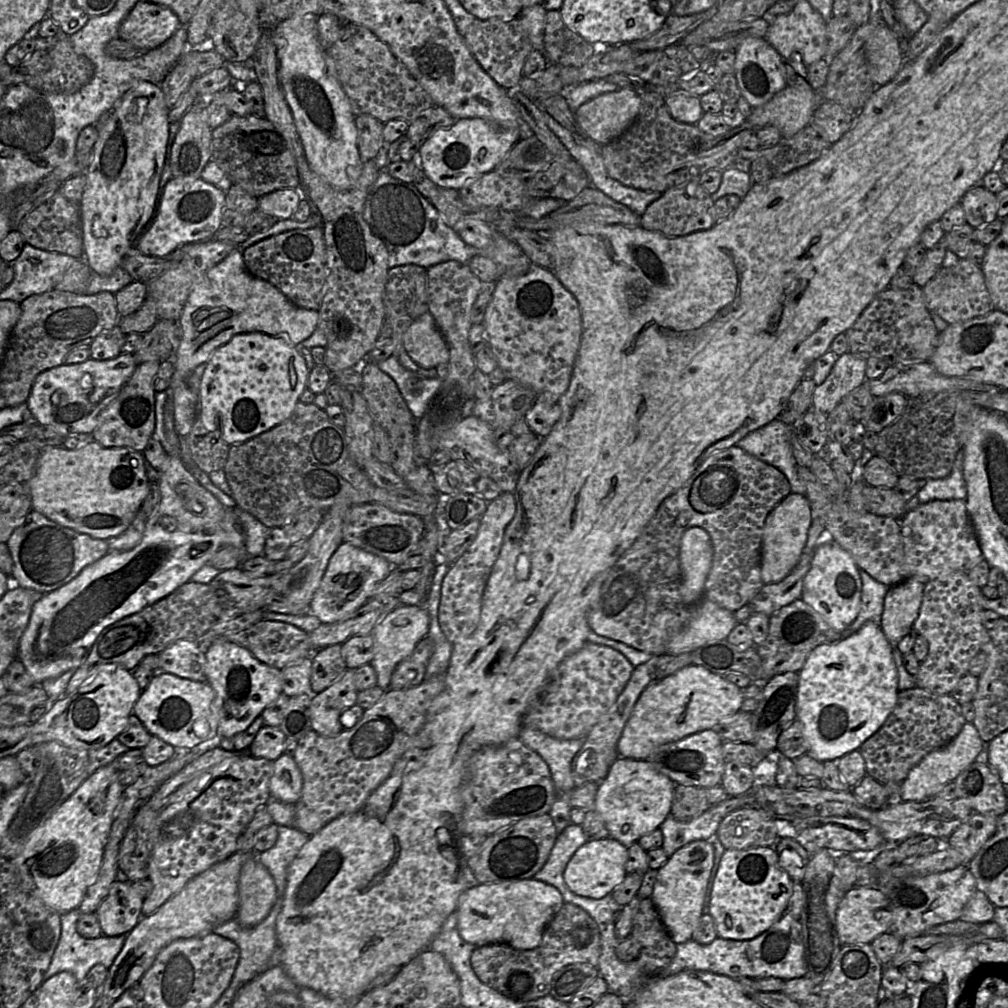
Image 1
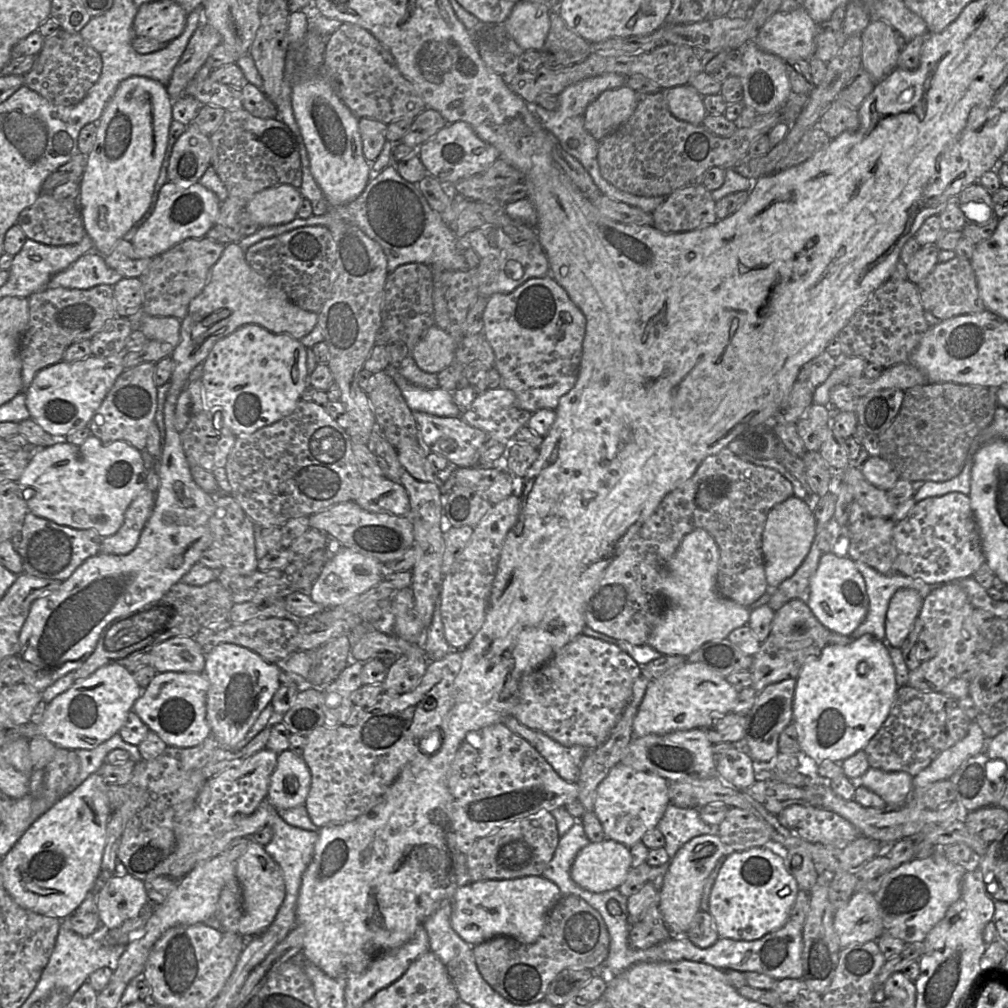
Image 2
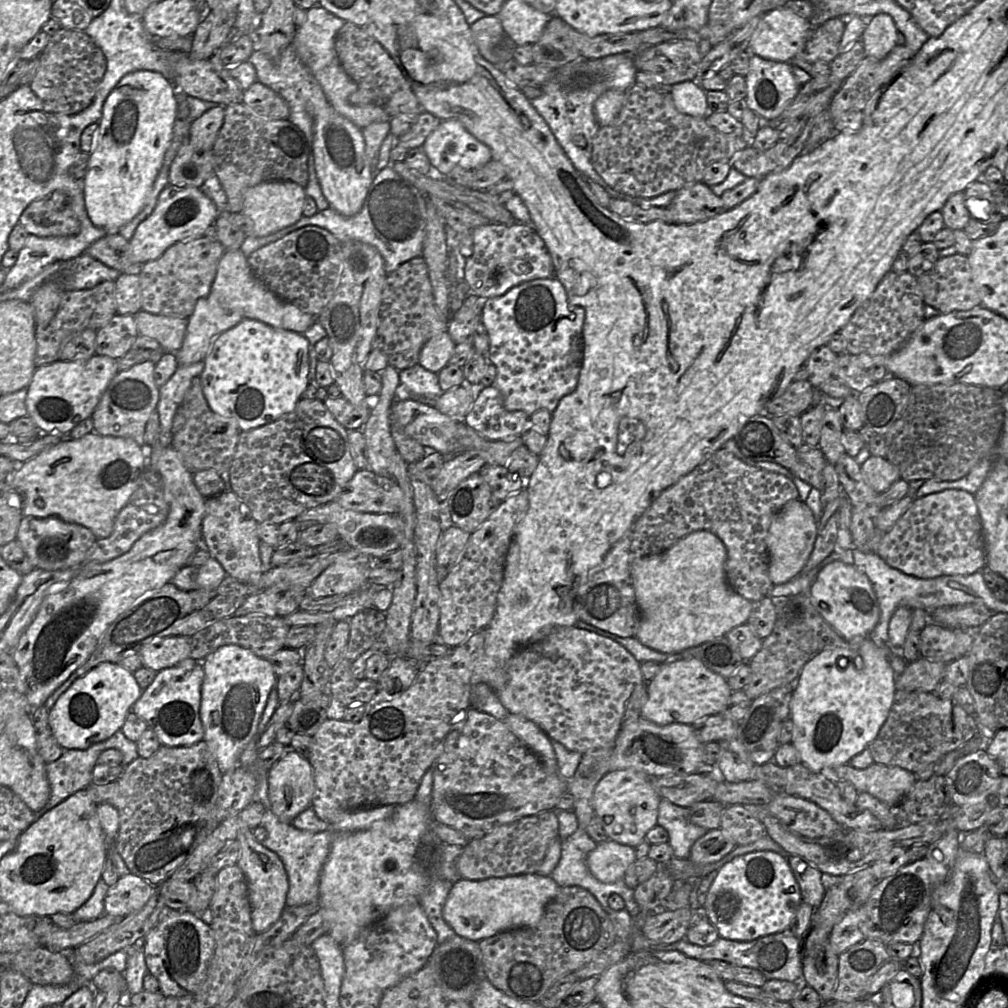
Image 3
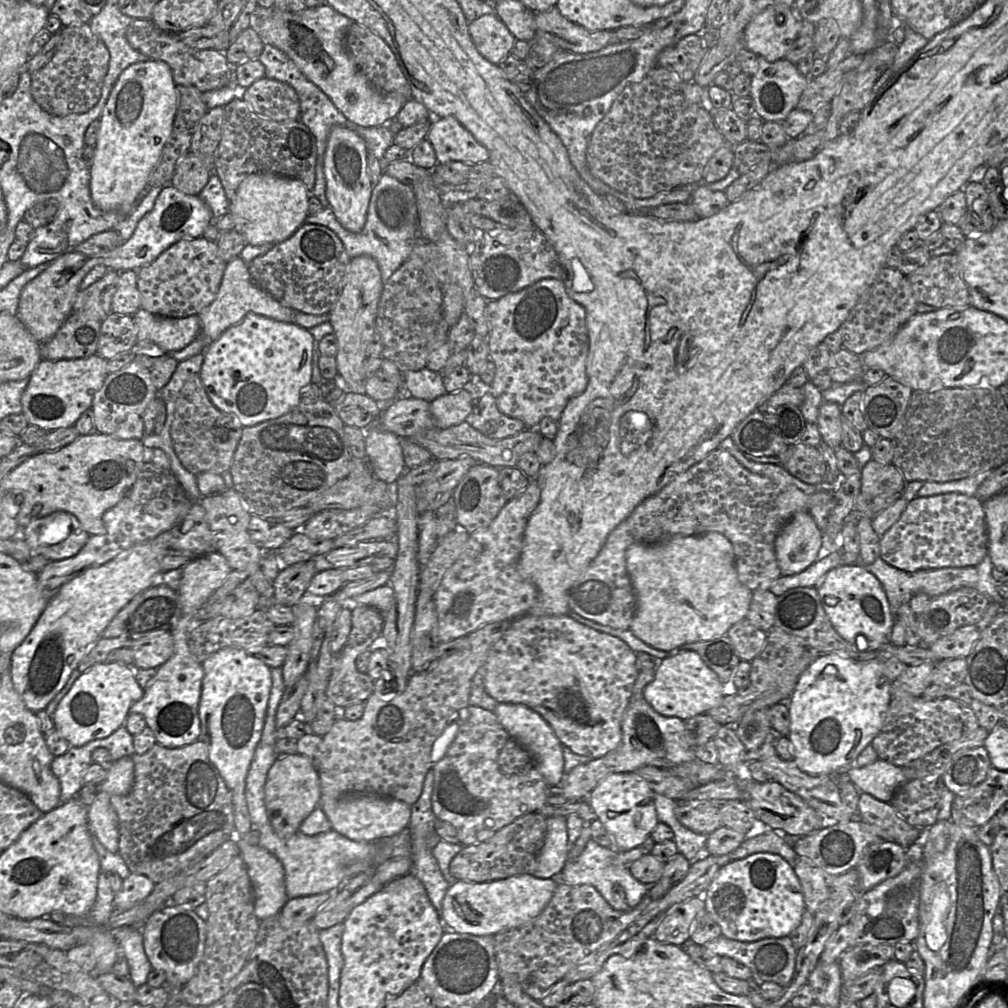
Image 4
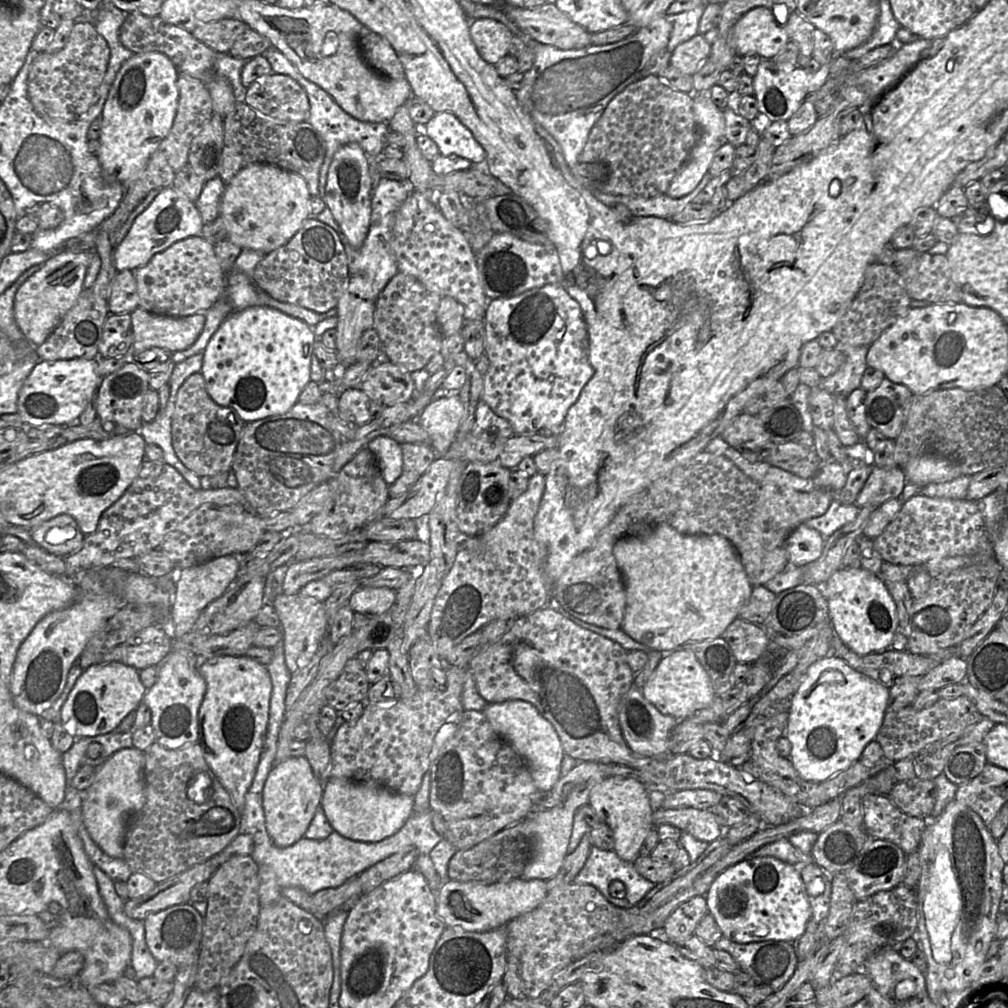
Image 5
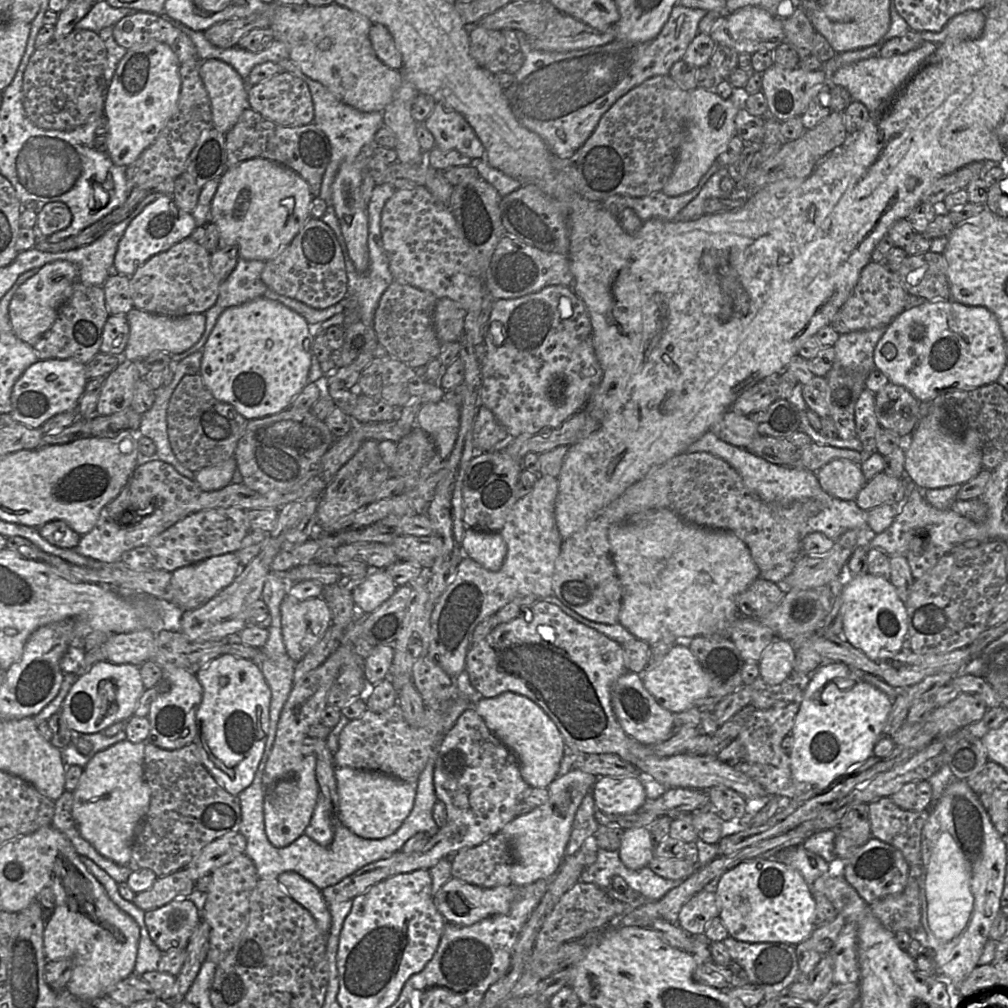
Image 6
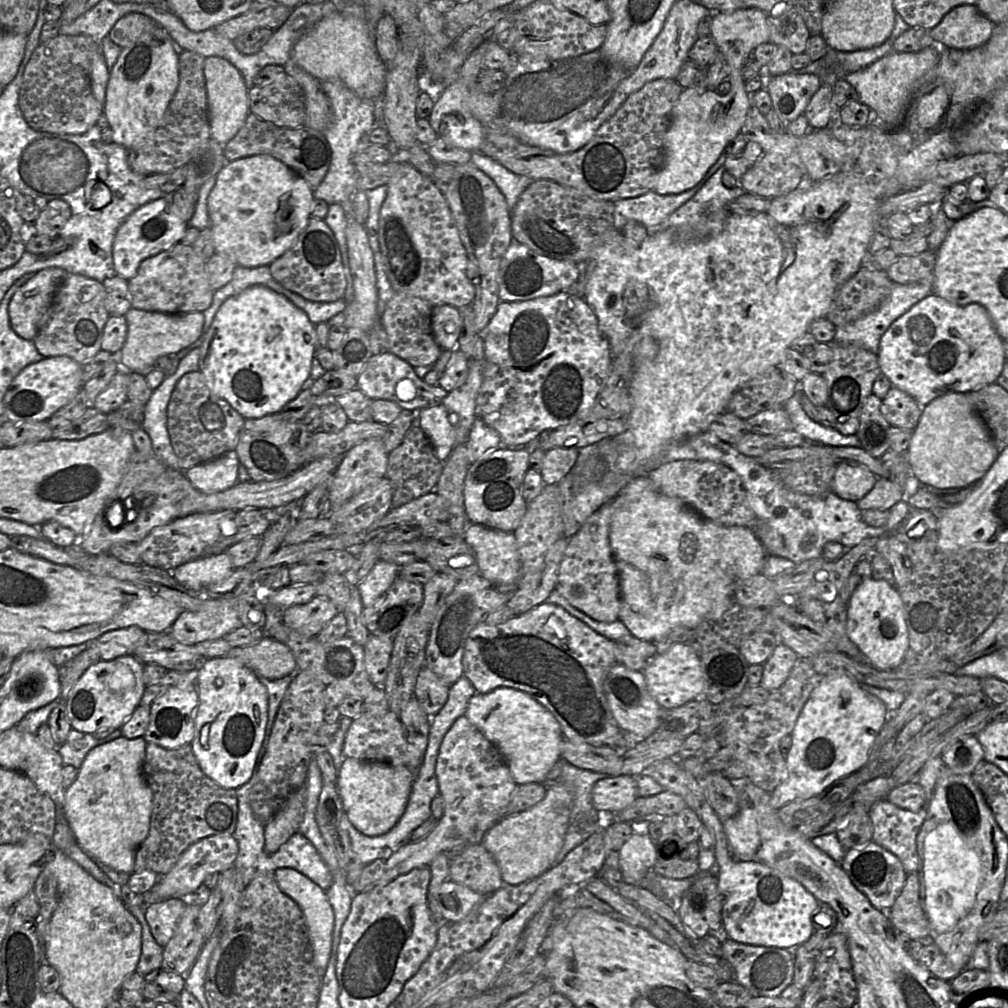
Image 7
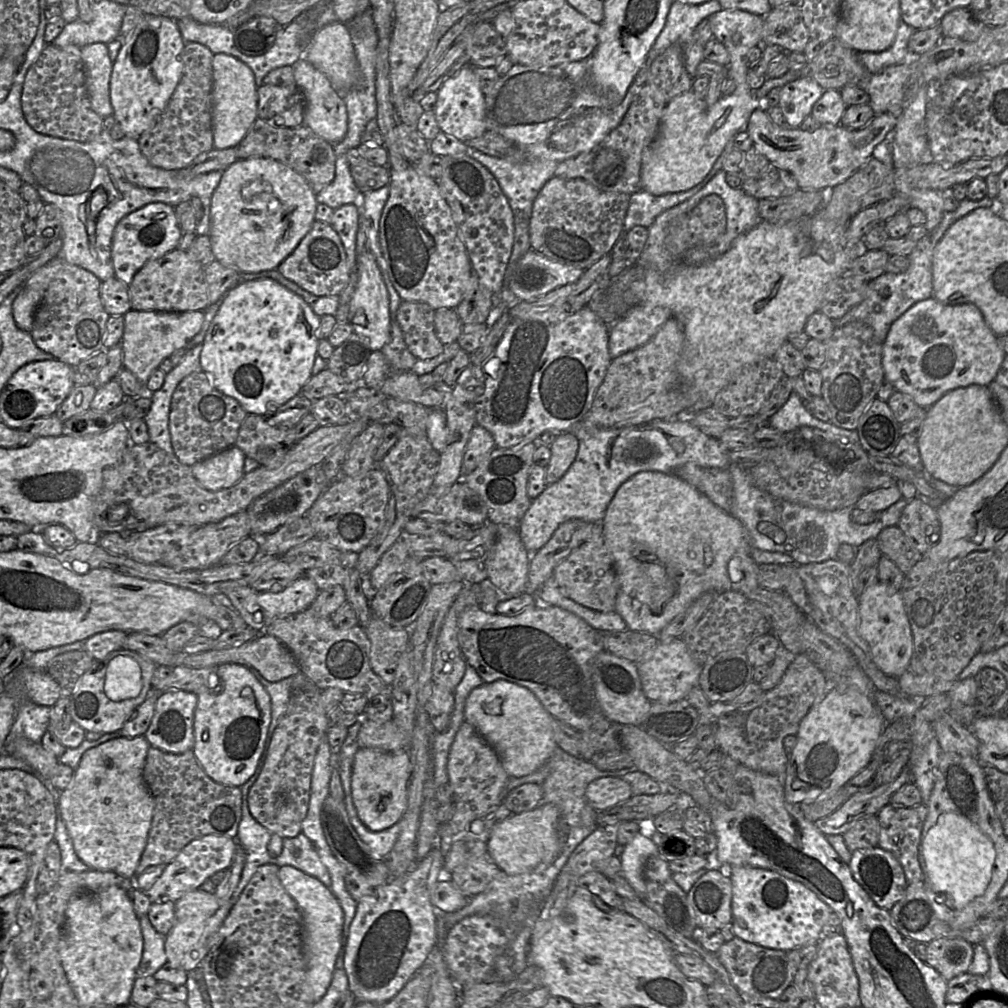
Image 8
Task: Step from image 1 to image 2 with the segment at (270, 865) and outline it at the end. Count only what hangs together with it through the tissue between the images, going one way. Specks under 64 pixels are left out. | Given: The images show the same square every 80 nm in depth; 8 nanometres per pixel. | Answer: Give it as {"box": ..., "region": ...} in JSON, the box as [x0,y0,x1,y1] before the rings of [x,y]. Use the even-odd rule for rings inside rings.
{"box":[264,803,318,929],"region":[[[270,803],[267,825],[272,828],[273,837],[271,841],[264,846],[264,849],[280,866],[285,881],[285,898],[283,902],[286,903],[277,920],[273,921],[272,924],[280,926],[283,929],[293,929],[296,926],[296,906],[302,876],[313,858],[318,832],[289,825],[279,816],[278,811]]]}

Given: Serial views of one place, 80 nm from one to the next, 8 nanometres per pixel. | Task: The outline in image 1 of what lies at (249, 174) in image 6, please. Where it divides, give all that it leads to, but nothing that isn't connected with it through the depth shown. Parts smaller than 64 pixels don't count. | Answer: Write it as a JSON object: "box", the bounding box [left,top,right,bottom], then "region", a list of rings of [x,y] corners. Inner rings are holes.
{"box":[257,188,301,220],"region":[[[301,188],[276,190],[259,197],[257,209],[278,220],[287,220],[292,218],[301,199]]]}

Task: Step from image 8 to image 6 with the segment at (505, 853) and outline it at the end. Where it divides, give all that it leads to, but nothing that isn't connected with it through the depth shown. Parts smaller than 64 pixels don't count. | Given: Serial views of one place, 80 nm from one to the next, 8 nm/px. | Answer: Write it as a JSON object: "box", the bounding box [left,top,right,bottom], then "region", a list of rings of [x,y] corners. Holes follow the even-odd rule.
{"box":[499,769,598,886],"region":[[[571,769],[571,771],[564,776],[557,776],[547,788],[549,798],[545,804],[534,808],[527,814],[516,816],[503,827],[499,833],[507,839],[510,846],[512,854],[512,865],[510,870],[512,884],[521,886],[533,883],[539,879],[556,877],[556,872],[559,870],[565,857],[565,849],[570,839],[576,811],[582,803],[583,798],[591,792],[597,779],[598,777],[594,775],[576,769]]]}

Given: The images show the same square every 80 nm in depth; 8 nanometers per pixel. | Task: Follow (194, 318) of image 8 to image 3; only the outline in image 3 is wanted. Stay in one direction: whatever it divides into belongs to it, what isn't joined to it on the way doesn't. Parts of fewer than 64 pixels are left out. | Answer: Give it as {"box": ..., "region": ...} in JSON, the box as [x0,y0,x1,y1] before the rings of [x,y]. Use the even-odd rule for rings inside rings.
{"box":[134,309,187,355],"region":[[[143,309],[134,317],[139,335],[155,339],[165,352],[176,355],[184,341],[187,318],[152,314]]]}

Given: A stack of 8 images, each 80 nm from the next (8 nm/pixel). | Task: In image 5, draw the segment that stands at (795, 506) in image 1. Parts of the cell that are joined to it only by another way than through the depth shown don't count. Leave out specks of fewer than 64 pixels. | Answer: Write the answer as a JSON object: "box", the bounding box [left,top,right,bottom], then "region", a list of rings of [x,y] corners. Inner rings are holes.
{"box":[785,523,826,567],"region":[[[805,523],[795,528],[785,541],[789,565],[804,567],[820,558],[826,540]]]}

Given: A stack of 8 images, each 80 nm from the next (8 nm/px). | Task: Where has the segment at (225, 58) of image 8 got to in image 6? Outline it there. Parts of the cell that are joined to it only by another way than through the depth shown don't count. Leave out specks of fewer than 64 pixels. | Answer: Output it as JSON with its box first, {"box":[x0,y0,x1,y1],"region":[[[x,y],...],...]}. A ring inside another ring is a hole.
{"box":[199,59,248,134],"region":[[[217,59],[204,60],[199,74],[210,99],[213,127],[226,134],[248,108],[247,86],[229,64]]]}

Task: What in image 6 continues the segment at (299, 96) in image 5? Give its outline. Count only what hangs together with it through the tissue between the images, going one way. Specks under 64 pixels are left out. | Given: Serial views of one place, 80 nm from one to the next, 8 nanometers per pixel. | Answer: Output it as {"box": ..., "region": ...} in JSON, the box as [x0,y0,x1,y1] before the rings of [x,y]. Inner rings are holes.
{"box":[247,72,314,127],"region":[[[282,72],[247,88],[248,107],[277,125],[297,127],[311,124],[314,120],[314,108],[309,89],[304,81],[292,74]]]}

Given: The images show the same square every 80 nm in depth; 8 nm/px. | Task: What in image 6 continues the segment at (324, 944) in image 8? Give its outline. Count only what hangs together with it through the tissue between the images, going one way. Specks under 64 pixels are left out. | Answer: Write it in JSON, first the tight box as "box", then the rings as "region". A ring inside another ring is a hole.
{"box":[277,871,331,936],"region":[[[293,871],[281,873],[277,881],[288,896],[310,912],[320,931],[327,936],[331,926],[331,915],[322,892],[313,883]]]}

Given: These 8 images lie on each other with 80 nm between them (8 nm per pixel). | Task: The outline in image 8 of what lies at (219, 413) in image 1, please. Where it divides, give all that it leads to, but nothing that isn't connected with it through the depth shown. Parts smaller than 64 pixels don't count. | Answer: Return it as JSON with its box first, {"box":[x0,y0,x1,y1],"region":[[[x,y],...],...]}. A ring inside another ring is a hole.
{"box":[200,278,320,416],"region":[[[259,278],[256,280],[240,281],[223,296],[220,308],[205,335],[203,350],[200,354],[202,371],[211,377],[213,385],[219,391],[235,398],[248,414],[267,416],[267,414],[275,412],[281,405],[296,396],[310,379],[319,343],[317,338],[319,323],[320,317],[313,311],[309,304],[301,296],[292,292],[276,280],[272,278]]]}

